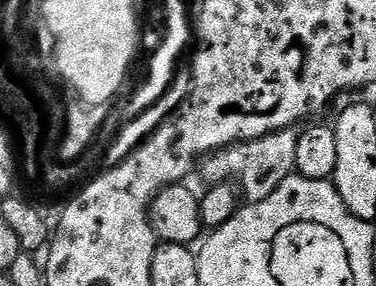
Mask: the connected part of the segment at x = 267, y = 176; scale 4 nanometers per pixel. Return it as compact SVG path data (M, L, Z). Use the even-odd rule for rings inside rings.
M291 128L289 130L278 130L275 134L257 138L251 142L238 142L234 146L227 146L225 150L219 150L209 155L201 163L200 174L202 170L203 176L207 178L207 183L210 184L237 184L241 193L245 197L246 194L250 197L247 199L251 203L259 202L268 196L272 196L274 189L295 173L294 161L296 160L298 136L299 131Z

